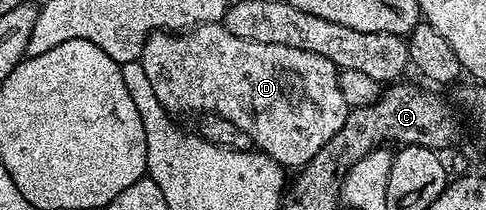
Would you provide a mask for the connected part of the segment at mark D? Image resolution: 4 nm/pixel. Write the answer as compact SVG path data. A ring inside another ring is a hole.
M208 22L206 26L199 26L184 32L154 32L150 34L139 61L143 72L147 72L147 80L151 80L151 88L155 92L159 104L163 104L163 108L170 115L189 114L192 110L197 110L196 112L225 117L226 120L235 124L235 127L251 136L254 147L260 153L275 159L282 168L290 168L289 166L303 168L307 165L315 156L315 152L319 152L319 148L323 148L327 144L327 140L331 140L331 136L335 136L335 132L339 132L339 128L343 128L351 109L347 100L343 100L343 92L337 79L339 67L331 60L327 60L327 56L319 56L315 52L307 52L299 48L287 48L283 44L263 44L255 40L243 40L243 36L231 36L231 32L227 32L225 25L215 22Z

